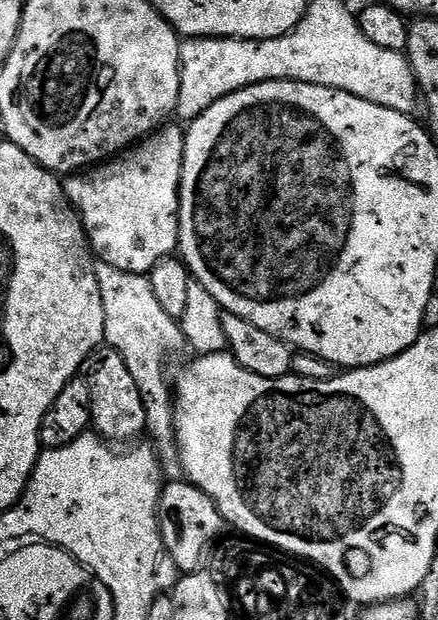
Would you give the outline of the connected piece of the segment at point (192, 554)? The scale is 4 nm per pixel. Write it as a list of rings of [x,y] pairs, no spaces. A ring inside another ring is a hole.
[[[184,479],[181,480],[175,481],[174,484],[166,483],[162,487],[161,505],[157,508],[157,518],[161,521],[161,537],[175,562],[178,573],[188,574],[202,567],[210,551],[209,543],[220,534],[223,521],[221,512],[205,491]]]

